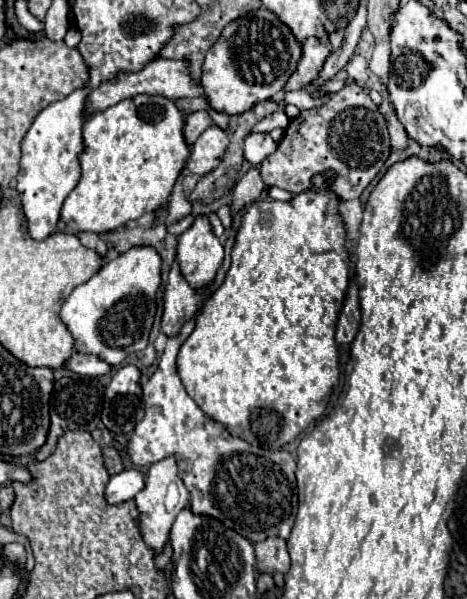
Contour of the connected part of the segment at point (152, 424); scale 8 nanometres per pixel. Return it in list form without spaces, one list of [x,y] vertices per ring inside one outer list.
[[[195,317],[181,327],[179,335],[167,339],[157,371],[143,385],[145,417],[137,423],[127,443],[129,461],[141,467],[153,465],[161,457],[175,457],[179,475],[191,493],[191,511],[195,515],[213,517],[251,543],[267,537],[287,539],[297,515],[297,463],[285,449],[261,449],[231,437],[223,425],[207,419],[187,395],[177,375],[175,359],[193,327]]]

